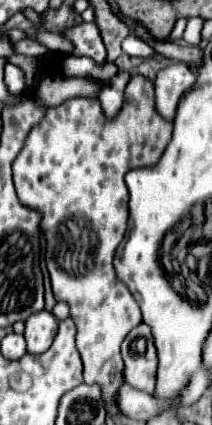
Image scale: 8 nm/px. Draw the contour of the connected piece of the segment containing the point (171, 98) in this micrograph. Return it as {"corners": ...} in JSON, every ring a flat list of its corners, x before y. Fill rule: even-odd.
{"corners":[[171,64,163,68,155,78,155,98,157,98,157,110,163,114,163,118,173,120,177,112,179,98,185,90,189,90,195,82,195,74,191,72,189,64]]}

